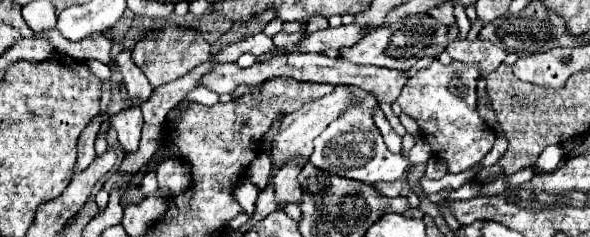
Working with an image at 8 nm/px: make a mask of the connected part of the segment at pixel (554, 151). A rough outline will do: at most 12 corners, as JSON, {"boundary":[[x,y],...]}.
{"boundary":[[547,146],[535,167],[553,172],[563,161],[561,146]]}

